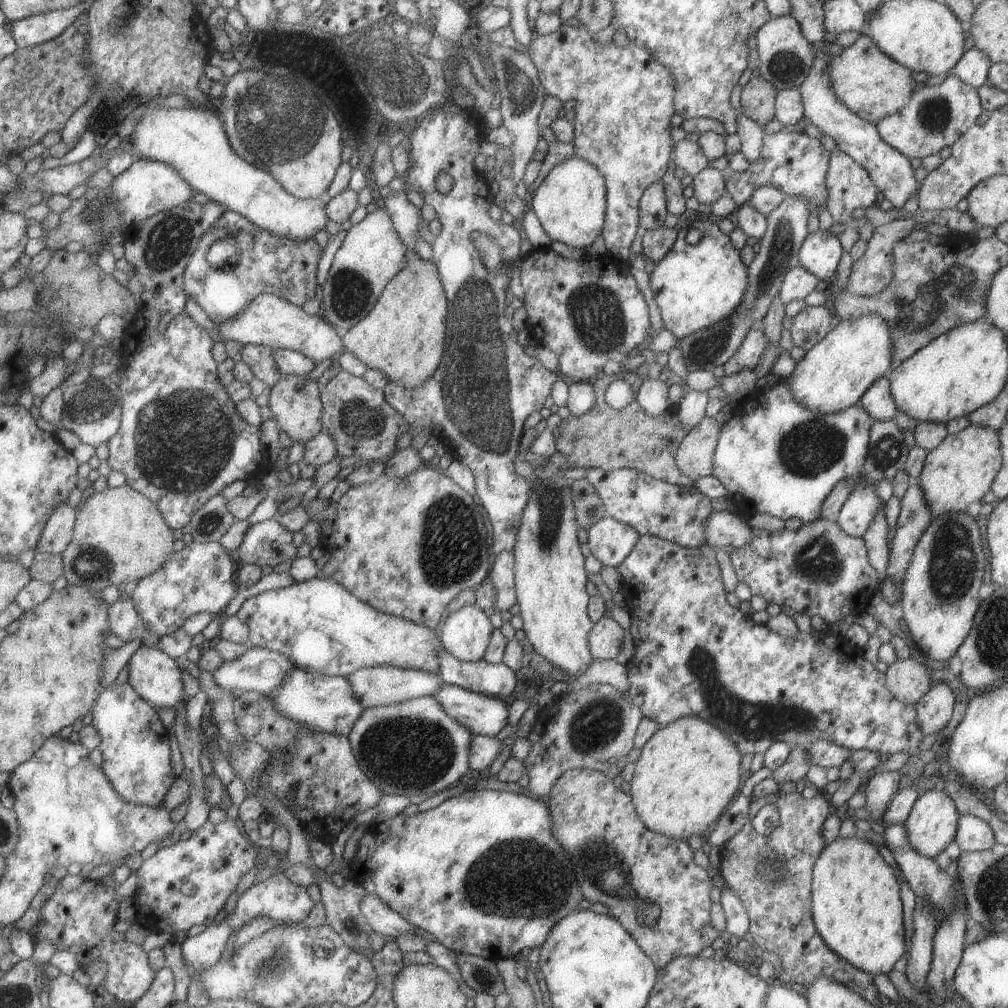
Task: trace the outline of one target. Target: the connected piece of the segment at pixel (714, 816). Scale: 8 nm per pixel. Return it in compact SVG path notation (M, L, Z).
M695 715L681 717L657 732L640 748L630 780L630 795L641 822L653 832L674 839L708 833L739 792L744 775L739 767L742 755L736 746L715 725Z

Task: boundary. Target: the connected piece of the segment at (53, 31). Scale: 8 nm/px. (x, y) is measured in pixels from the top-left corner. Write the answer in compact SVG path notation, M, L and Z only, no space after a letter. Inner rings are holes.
M79 6L41 13L14 21L12 33L20 48L40 45L61 36L77 20L79 14Z

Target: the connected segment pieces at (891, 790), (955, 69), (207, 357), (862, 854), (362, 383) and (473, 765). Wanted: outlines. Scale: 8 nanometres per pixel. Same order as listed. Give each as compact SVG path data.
M879 771L871 773L865 782L865 807L871 815L882 818L892 796L898 791L897 782L902 771Z
M977 47L966 50L947 74L956 76L974 89L988 80L988 70L992 63L989 57Z
M141 308L118 344L125 364L119 382L124 392L124 413L120 431L107 443L108 462L112 471L125 473L131 488L145 493L157 504L172 529L180 529L191 524L193 515L229 484L235 480L250 482L262 478L272 464L263 448L260 427L241 416L228 388L221 384L211 334L186 311L181 311L170 322L163 335L158 332L160 321L157 309Z
M858 834L848 839L837 837L820 852L812 868L811 880L814 927L830 950L851 966L872 976L879 973L887 975L893 970L895 961L905 954L901 900L893 870L883 861L877 848Z
M342 369L326 384L324 400L324 429L335 440L341 457L354 456L357 464L385 462L397 452L401 434L410 431L411 425L393 408L381 389L373 388L364 377L353 376Z
M471 735L467 747L468 768L478 775L485 774L501 748L501 742L494 736Z

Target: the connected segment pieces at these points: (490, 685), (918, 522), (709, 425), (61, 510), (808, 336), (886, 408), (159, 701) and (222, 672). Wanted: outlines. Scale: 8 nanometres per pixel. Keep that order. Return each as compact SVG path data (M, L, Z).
M441 648L438 651L438 676L443 683L457 685L476 693L507 698L515 690L515 673L505 663L488 663L483 659L460 661Z
M912 481L907 487L903 498L900 498L900 513L896 520L896 527L893 538L890 540L890 548L888 552L888 565L885 567L882 576L881 589L883 599L890 605L896 603L900 598L900 594L896 591L896 585L901 584L904 572L908 569L913 549L923 534L923 531L930 525L932 516L930 510L924 501L922 490L916 481Z
M703 417L691 431L687 431L677 447L674 459L682 475L692 481L712 474L712 456L719 436L719 426L711 417Z
M60 504L52 518L48 520L40 546L35 549L39 553L64 554L74 537L78 519L78 510L69 504Z
M805 305L790 318L790 337L794 346L809 350L831 328L831 312L822 306Z
M884 377L873 381L857 404L861 405L874 421L894 420L897 415L897 407L890 393L890 382Z
M157 644L141 645L131 657L128 664L129 682L137 689L140 695L151 702L153 706L171 706L178 712L180 702L185 696L185 684L181 666L169 653L158 647Z
M251 646L241 658L225 661L214 677L217 684L234 692L238 688L243 693L271 694L295 667L282 652Z

